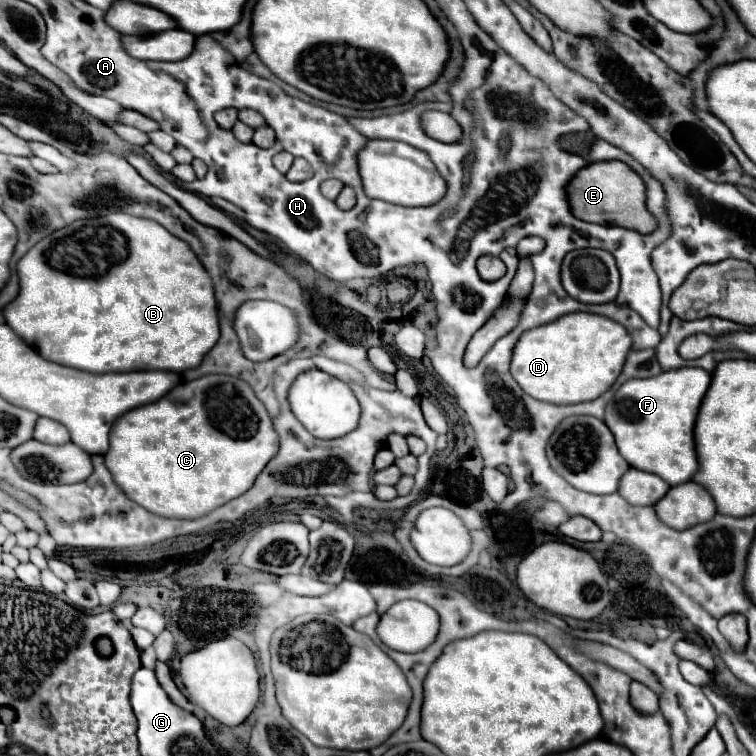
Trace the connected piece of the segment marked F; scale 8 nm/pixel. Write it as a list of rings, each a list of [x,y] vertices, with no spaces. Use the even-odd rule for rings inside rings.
[[[698,367],[670,369],[648,379],[626,381],[612,401],[608,401],[604,413],[604,423],[610,427],[626,463],[634,469],[658,475],[668,485],[690,481],[698,471],[692,429],[708,385],[710,373]]]

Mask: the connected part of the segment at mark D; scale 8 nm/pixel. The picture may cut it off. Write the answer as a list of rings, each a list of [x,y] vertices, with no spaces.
[[[568,313],[552,323],[528,329],[514,345],[510,373],[530,397],[554,405],[600,397],[620,375],[630,351],[630,337],[618,323],[590,313]]]

